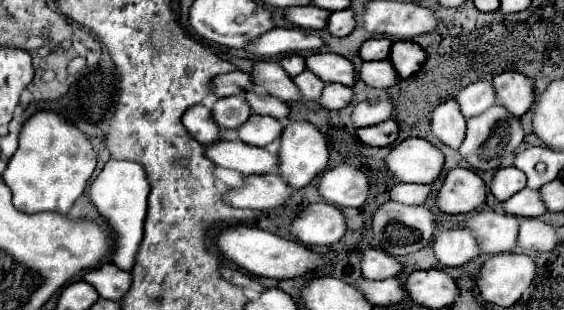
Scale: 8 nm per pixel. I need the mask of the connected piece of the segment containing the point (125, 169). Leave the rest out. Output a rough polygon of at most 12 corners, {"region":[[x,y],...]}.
{"region":[[107,161],[89,197],[129,271],[143,239],[149,183],[133,161]]}

